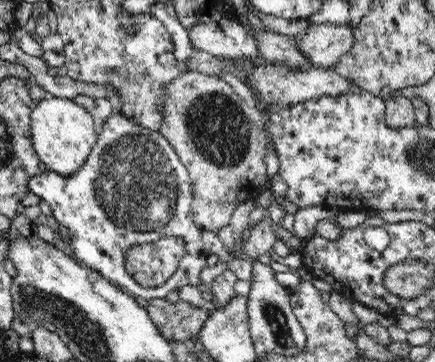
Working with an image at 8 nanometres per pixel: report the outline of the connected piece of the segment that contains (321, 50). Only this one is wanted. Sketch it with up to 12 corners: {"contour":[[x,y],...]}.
{"contour":[[316,23],[296,37],[318,69],[333,68],[355,39],[351,23]]}

